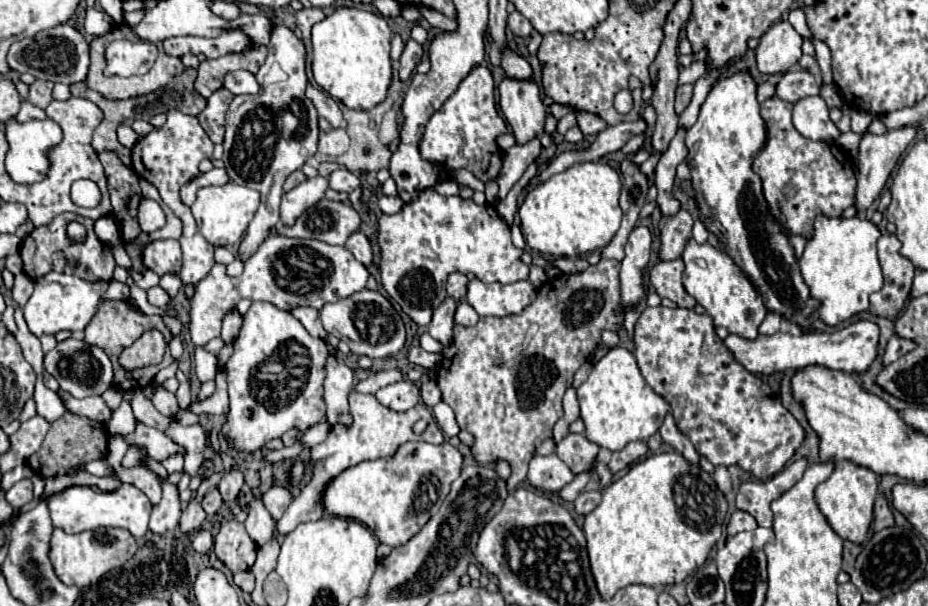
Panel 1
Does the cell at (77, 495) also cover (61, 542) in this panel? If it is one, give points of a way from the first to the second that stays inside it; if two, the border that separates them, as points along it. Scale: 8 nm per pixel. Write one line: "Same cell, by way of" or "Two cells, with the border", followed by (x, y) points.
Two cells, with the border (53, 528), (60, 528), (66, 533), (76, 534), (96, 530), (100, 527), (117, 527), (127, 529), (137, 540)

